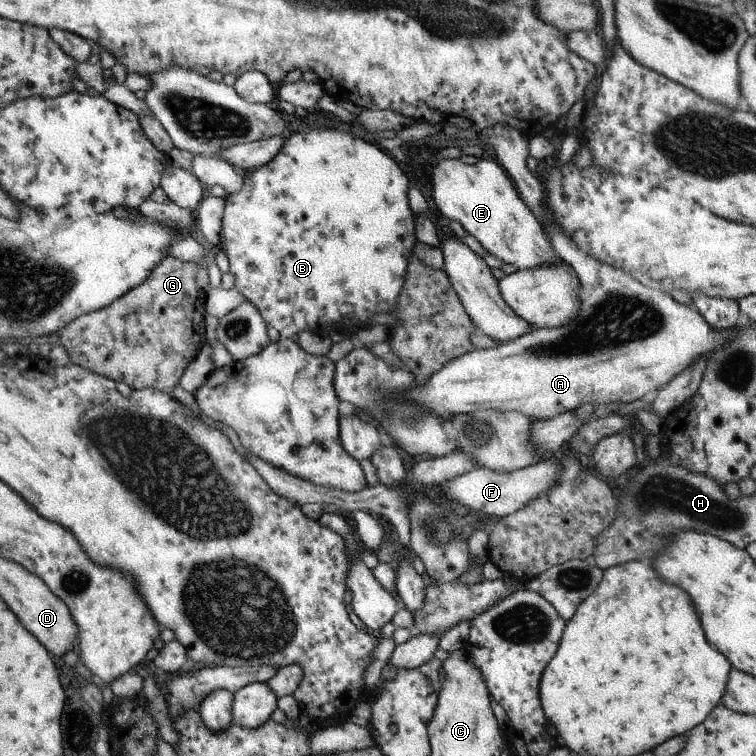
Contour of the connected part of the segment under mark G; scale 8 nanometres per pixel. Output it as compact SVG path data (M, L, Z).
M166 256L156 265L144 283L131 288L111 304L87 315L77 316L70 324L58 331L60 346L67 352L67 360L93 374L105 376L123 390L155 388L167 395L178 385L179 378L187 364L199 353L205 344L204 298L195 285L197 266Z

